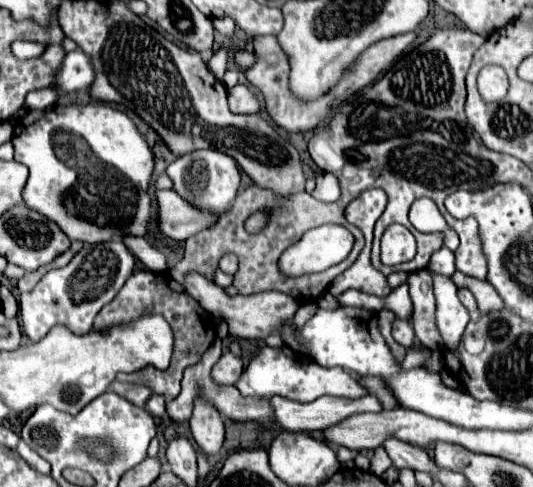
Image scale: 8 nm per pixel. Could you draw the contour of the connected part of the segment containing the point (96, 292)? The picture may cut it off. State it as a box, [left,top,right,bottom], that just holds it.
[18,239,134,341]

